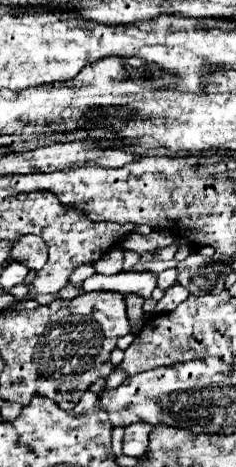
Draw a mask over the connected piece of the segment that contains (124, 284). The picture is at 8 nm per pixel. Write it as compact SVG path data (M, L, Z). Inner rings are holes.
M131 271L131 273L115 273L115 275L99 275L85 279L81 283L83 291L119 291L123 295L135 293L145 299L151 297L151 291L157 285L157 275L153 271Z

